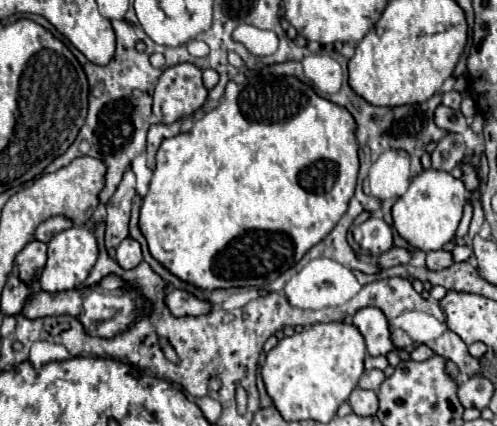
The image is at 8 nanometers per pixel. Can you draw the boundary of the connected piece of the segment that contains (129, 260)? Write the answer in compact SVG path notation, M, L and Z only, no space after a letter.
M126 237L118 249L116 249L116 261L122 269L134 269L138 267L138 263L142 261L142 253L140 253L140 245L138 241Z

